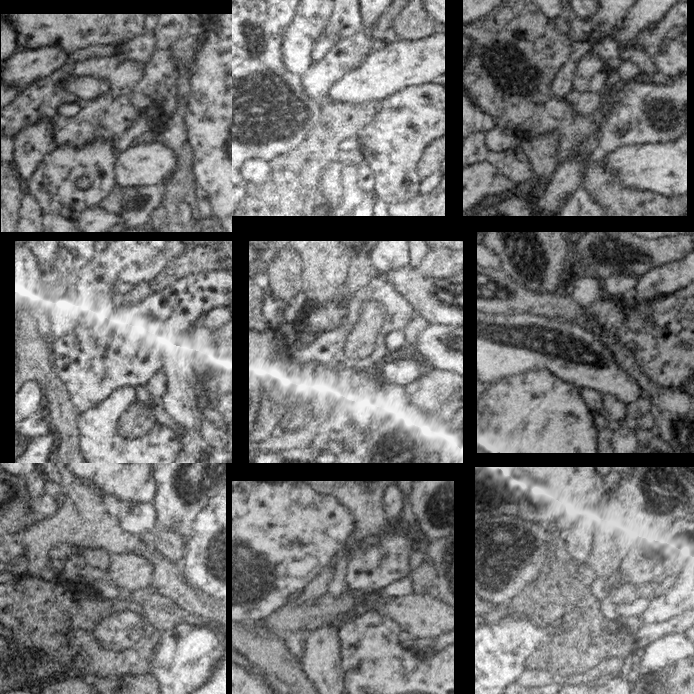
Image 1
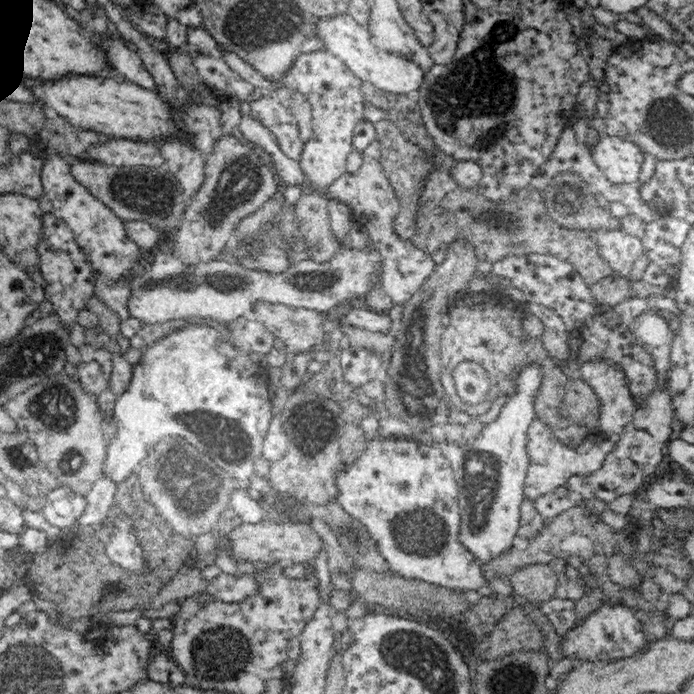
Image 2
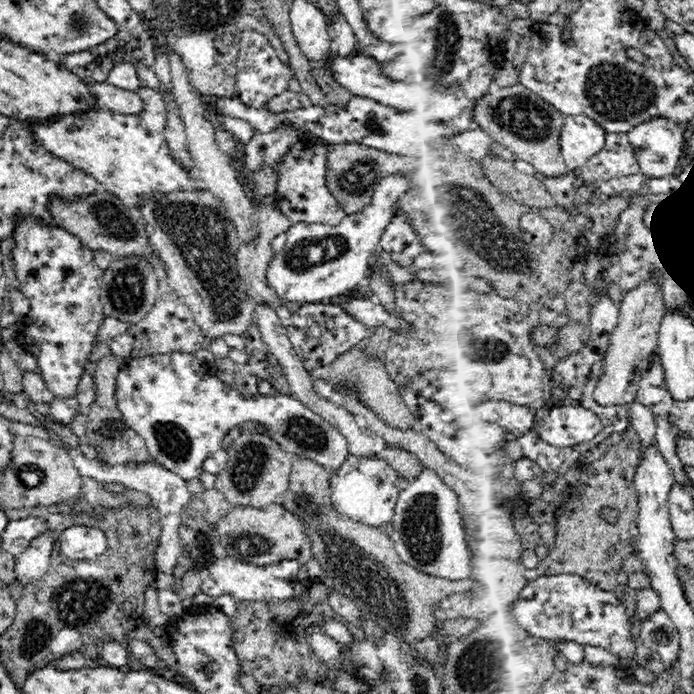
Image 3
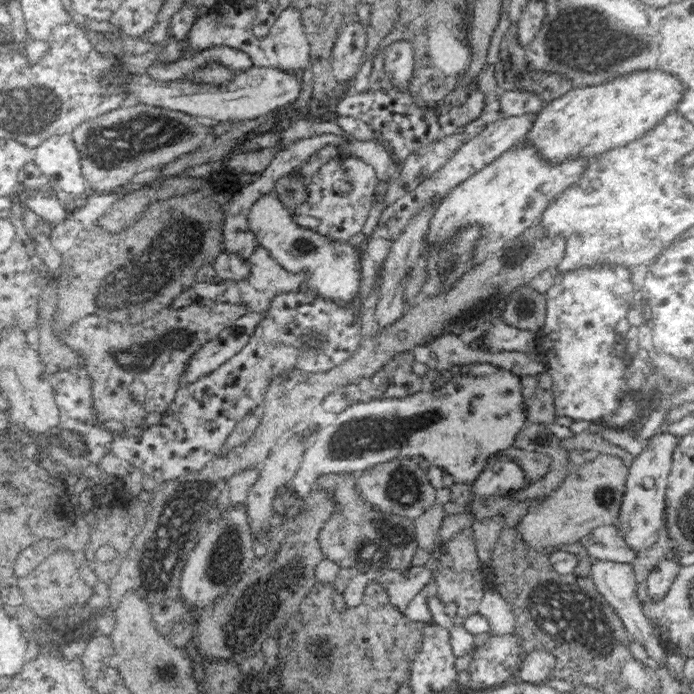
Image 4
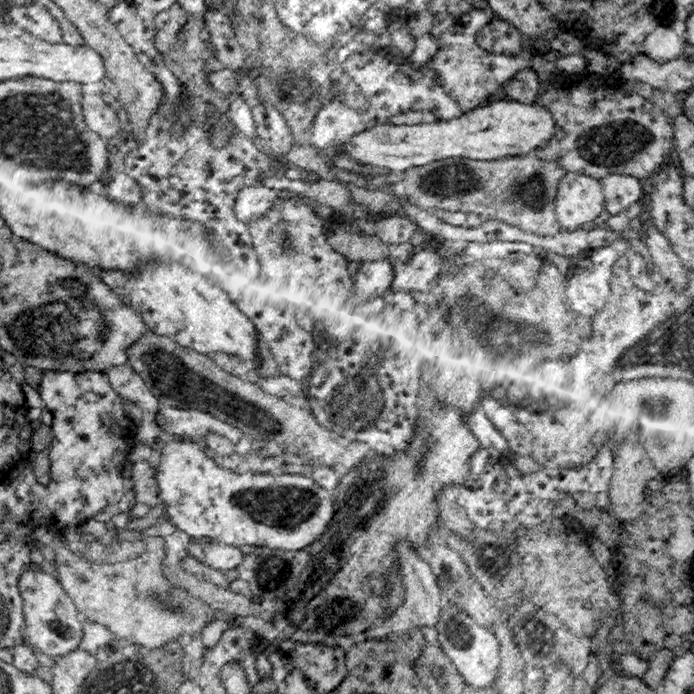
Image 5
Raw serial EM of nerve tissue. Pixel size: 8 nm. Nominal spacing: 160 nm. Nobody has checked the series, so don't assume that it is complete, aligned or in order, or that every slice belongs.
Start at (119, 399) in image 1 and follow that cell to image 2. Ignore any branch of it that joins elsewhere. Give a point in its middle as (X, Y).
(551, 462)

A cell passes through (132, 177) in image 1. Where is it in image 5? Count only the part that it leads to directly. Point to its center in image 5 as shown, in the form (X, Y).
(581, 198)

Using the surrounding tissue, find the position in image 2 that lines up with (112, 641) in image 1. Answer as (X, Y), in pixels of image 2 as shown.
(537, 643)

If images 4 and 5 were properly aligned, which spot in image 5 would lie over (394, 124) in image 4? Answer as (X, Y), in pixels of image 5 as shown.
(233, 193)

